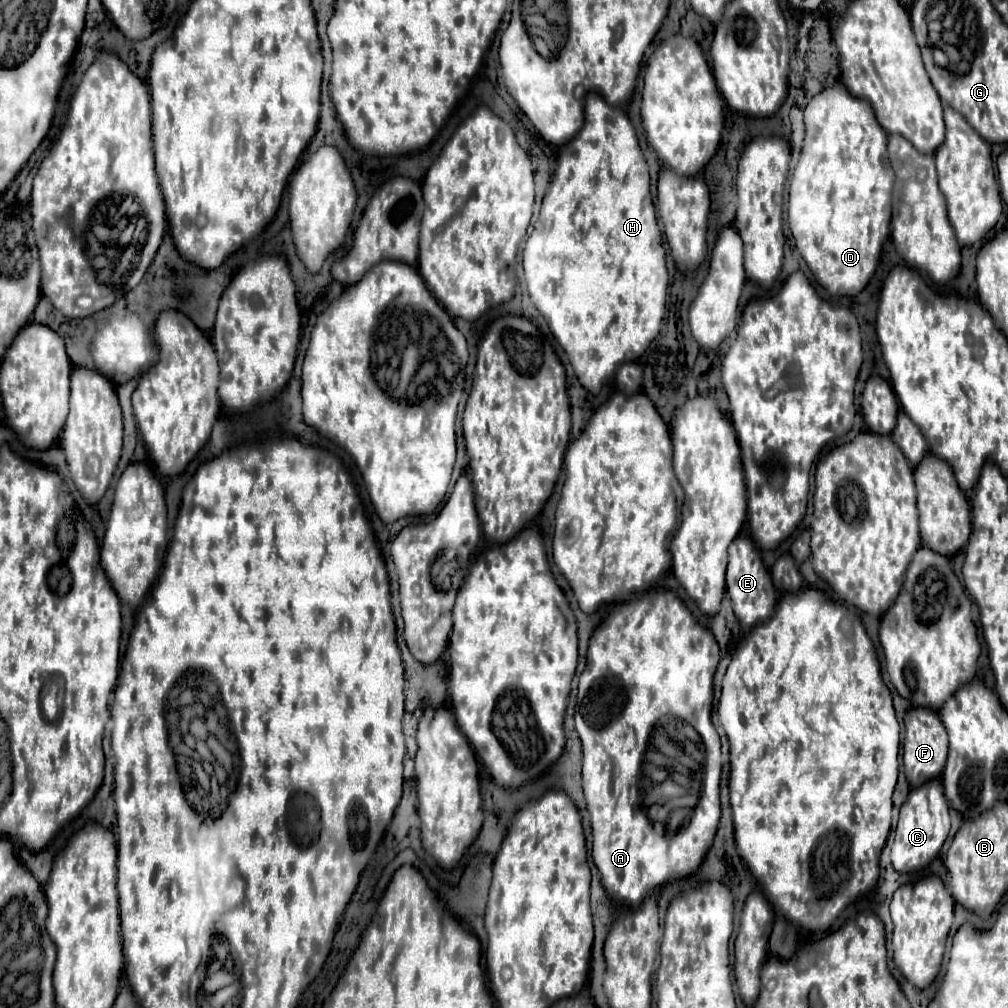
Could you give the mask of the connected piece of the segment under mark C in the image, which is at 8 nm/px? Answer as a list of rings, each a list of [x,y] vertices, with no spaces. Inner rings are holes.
[[[933,779],[917,789],[913,789],[901,807],[897,831],[895,831],[895,843],[891,847],[891,863],[893,863],[895,871],[915,873],[915,871],[925,869],[939,855],[939,851],[949,835],[949,829],[951,829],[949,805],[945,801],[941,783],[937,779]]]

